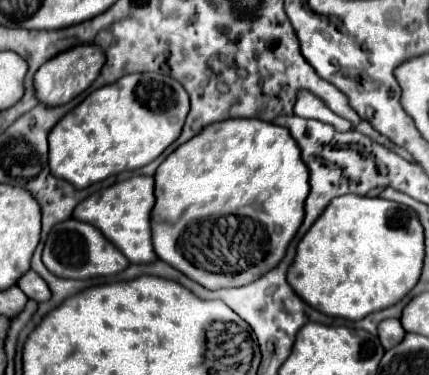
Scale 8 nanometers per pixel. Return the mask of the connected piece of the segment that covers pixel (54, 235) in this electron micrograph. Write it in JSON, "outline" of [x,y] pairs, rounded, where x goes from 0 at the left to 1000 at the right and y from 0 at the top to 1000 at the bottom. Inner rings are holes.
{"outline":[[[156,584],[147,595],[133,595],[114,616],[114,632],[100,664],[100,701],[124,733],[152,739],[152,744],[254,739],[301,712],[296,685],[287,685],[287,675],[268,664],[268,653],[259,653],[221,605],[179,584]]]}

